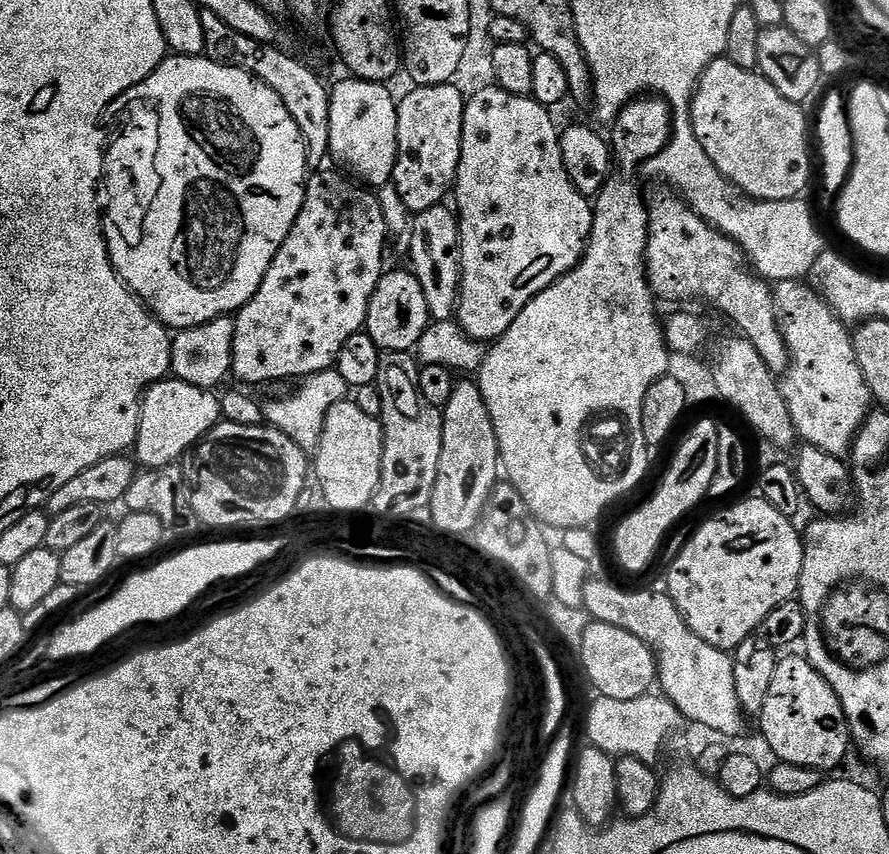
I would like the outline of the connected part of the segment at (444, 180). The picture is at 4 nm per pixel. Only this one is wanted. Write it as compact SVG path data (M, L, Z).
M455 83L416 86L398 100L398 154L392 175L398 194L402 196L409 213L430 210L435 204L444 204L444 195L453 191L458 174L458 162L462 150L462 122L464 121L465 93L456 89Z

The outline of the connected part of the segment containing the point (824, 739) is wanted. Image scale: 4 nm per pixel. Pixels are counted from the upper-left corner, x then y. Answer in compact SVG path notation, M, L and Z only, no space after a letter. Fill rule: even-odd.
M803 655L788 656L777 663L766 702L758 714L760 732L775 759L790 766L806 766L828 774L848 756L850 737L846 714L838 694Z

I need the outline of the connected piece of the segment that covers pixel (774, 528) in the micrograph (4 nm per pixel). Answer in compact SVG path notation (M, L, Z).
M762 498L744 500L721 516L708 520L688 540L688 545L676 556L668 568L668 597L674 602L678 614L690 626L702 642L731 653L742 642L753 639L763 629L770 610L782 606L782 602L793 599L800 590L804 541L801 529L782 515L770 502Z

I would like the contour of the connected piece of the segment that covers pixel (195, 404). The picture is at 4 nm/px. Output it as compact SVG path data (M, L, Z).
M175 378L153 384L141 399L140 424L134 445L137 463L145 469L177 463L216 427L222 418L220 412L219 395L211 389L192 386Z

